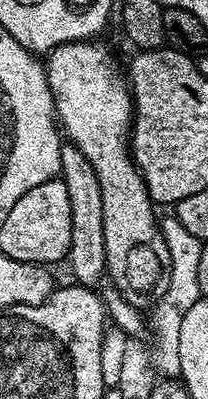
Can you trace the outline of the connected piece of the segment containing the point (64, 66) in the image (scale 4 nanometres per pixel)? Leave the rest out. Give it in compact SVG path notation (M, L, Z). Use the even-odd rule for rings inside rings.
M99 40L66 42L46 55L48 84L52 94L52 106L67 142L73 143L86 156L98 175L98 189L102 195L102 233L106 233L106 275L111 286L120 292L131 307L151 308L166 293L172 273L172 252L169 240L156 224L156 211L152 198L144 184L144 178L132 159L130 132L133 110L126 75L116 64L112 51Z

